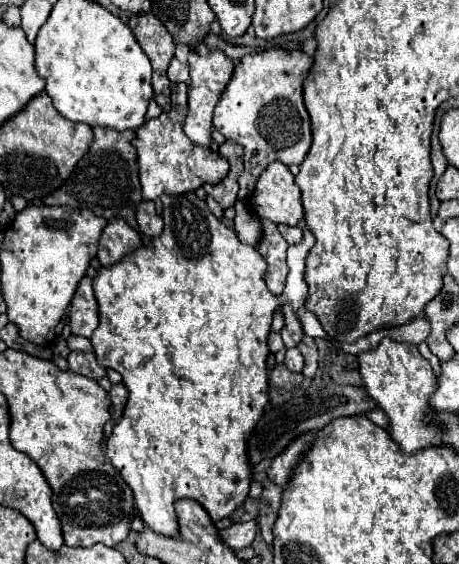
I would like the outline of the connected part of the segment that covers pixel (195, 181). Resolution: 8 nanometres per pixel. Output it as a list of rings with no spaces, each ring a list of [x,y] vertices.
[[[187,87],[177,89],[171,93],[171,111],[161,113],[157,119],[147,119],[143,127],[139,127],[135,149],[137,149],[137,165],[139,165],[139,179],[143,189],[143,199],[157,199],[161,193],[165,195],[179,195],[187,191],[195,191],[203,183],[219,183],[227,171],[229,163],[207,147],[197,147],[187,139],[183,133],[183,119],[187,115]]]

